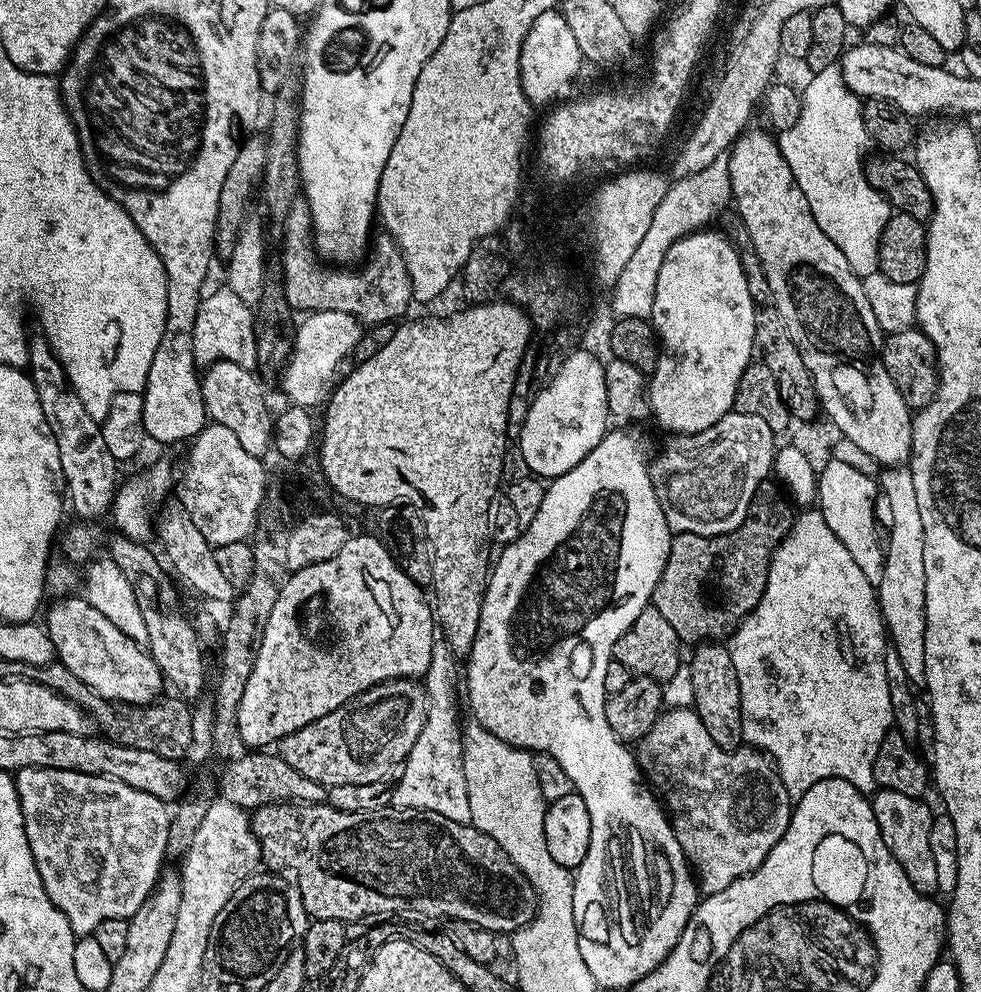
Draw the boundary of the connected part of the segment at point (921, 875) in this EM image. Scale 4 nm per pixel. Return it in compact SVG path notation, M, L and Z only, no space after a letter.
M880 788L871 797L871 801L874 818L882 834L882 842L886 842L886 850L894 854L906 878L910 878L910 882L916 889L925 894L935 893L938 889L938 873L930 850L930 826L934 819L934 812L923 804L925 802L923 799L898 794L898 790L889 788Z

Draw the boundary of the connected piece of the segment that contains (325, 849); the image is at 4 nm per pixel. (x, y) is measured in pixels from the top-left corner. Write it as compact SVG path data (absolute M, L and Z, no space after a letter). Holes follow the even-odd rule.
M273 802L263 804L251 813L250 819L252 832L260 843L261 861L273 873L291 873L296 887L299 888L302 894L302 902L312 920L360 922L364 920L363 916L380 916L383 912L417 912L420 916L441 916L444 920L470 923L474 928L482 928L495 934L511 934L528 925L536 914L538 897L532 883L520 873L518 866L514 866L514 862L504 853L502 846L498 846L498 842L494 842L494 838L482 834L482 830L475 828L472 823L450 822L450 818L442 818L442 814L434 814L430 810L394 808L391 806L373 812L339 812L337 808L332 807L327 802ZM320 820L336 820L336 829L333 830L332 837L329 840L322 841L321 844Z

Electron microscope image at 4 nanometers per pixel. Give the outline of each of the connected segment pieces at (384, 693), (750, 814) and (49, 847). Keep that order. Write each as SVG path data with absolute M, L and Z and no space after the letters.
M419 679L384 680L338 710L302 726L278 744L278 755L298 774L325 786L379 784L393 768L399 769L410 754L426 722L428 689Z
M669 707L667 710L661 711L660 717L654 722L654 726L650 726L648 733L635 745L634 755L637 764L640 765L640 771L645 781L662 797L668 819L672 821L672 829L678 838L678 846L682 846L684 859L688 861L695 879L698 881L698 888L701 893L721 892L726 890L726 886L730 886L730 882L734 882L743 876L749 876L755 868L762 866L762 862L770 854L770 850L774 850L774 846L778 846L782 834L786 834L794 804L788 795L786 786L782 786L780 776L776 773L776 766L772 762L772 757L767 752L762 752L759 748L751 746L741 746L734 750L722 750L722 746L718 746L718 742L714 742L714 738L710 738L710 734L706 734L706 726L702 726L695 708Z
M26 768L17 771L15 777L30 854L34 854L34 862L38 866L38 874L42 878L42 886L50 898L50 902L54 902L54 906L58 910L62 910L66 922L70 922L72 933L78 938L91 936L93 930L98 926L98 922L102 922L106 918L118 918L119 920L131 918L138 910L138 906L142 906L142 902L146 902L146 898L152 893L152 888L156 885L156 881L159 880L161 871L165 867L167 828L170 819L169 805L153 794L144 793L133 786L128 786L126 782L74 770Z

